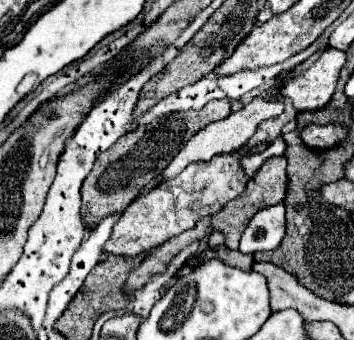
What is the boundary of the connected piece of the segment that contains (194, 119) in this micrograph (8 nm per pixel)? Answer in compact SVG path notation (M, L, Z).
M229 98L213 100L205 104L199 112L197 110L187 110L187 112L177 112L177 114L167 114L161 116L161 120L155 120L151 124L139 124L139 128L123 134L115 146L111 146L107 152L99 154L99 160L95 160L95 168L89 172L87 180L83 182L81 196L83 196L83 222L93 228L101 218L109 214L121 214L147 184L159 176L159 172L177 156L177 152L187 144L191 136L195 136L199 130L203 130L207 124L223 120L231 114L229 108Z

